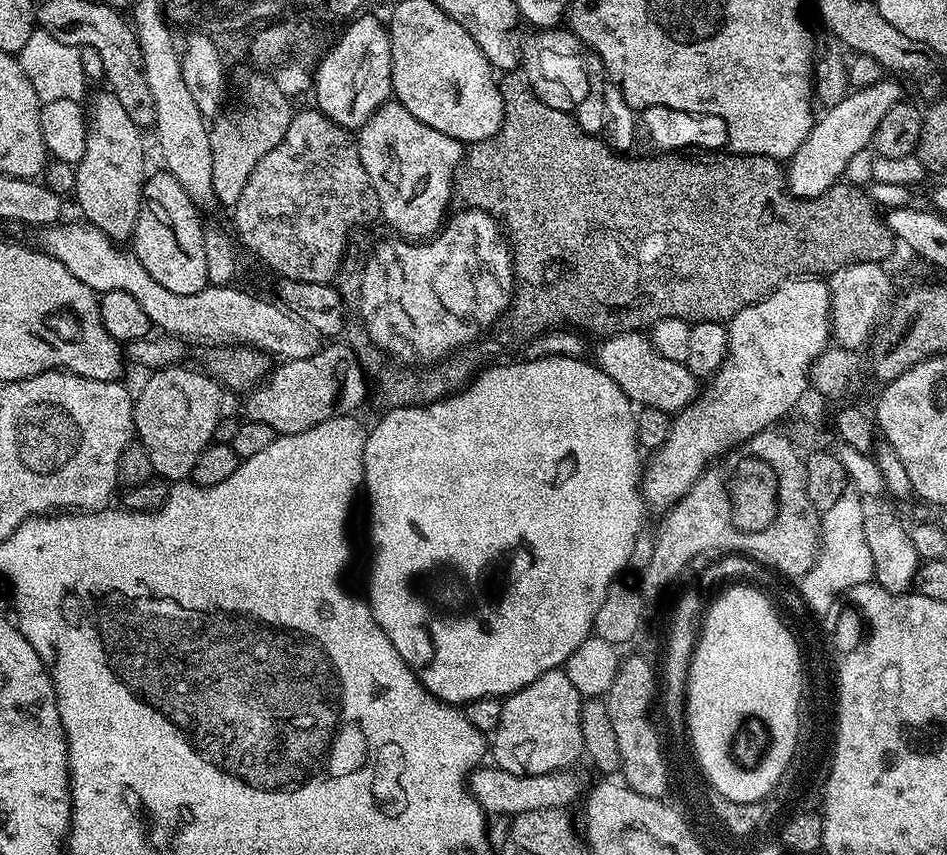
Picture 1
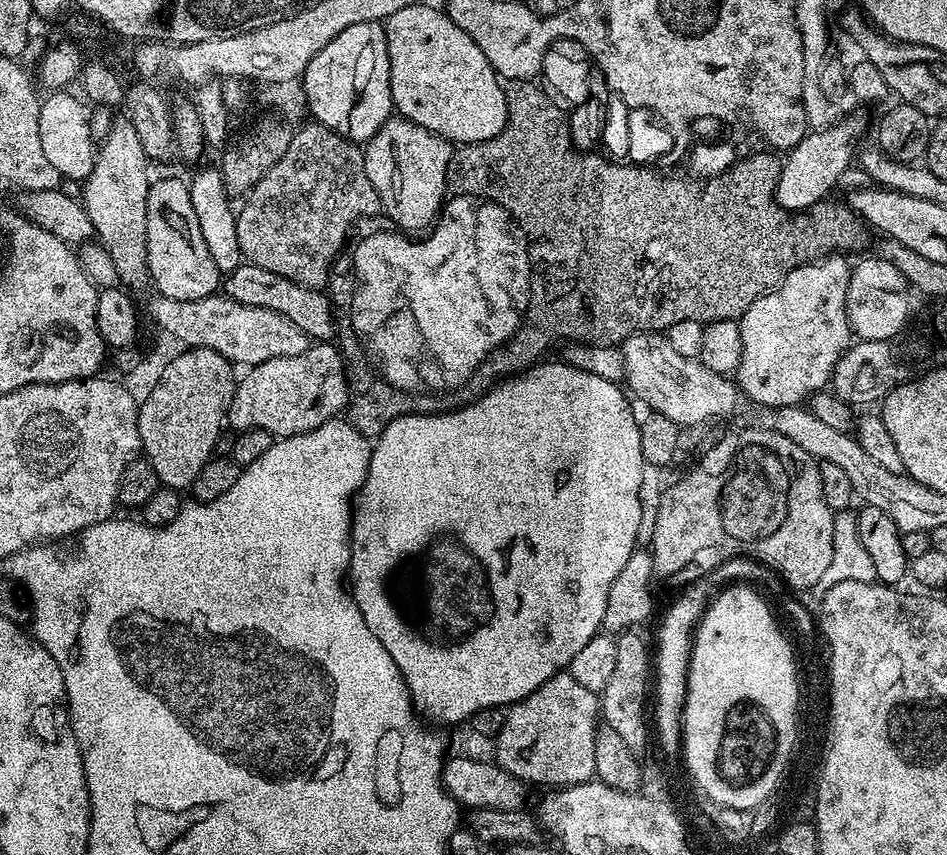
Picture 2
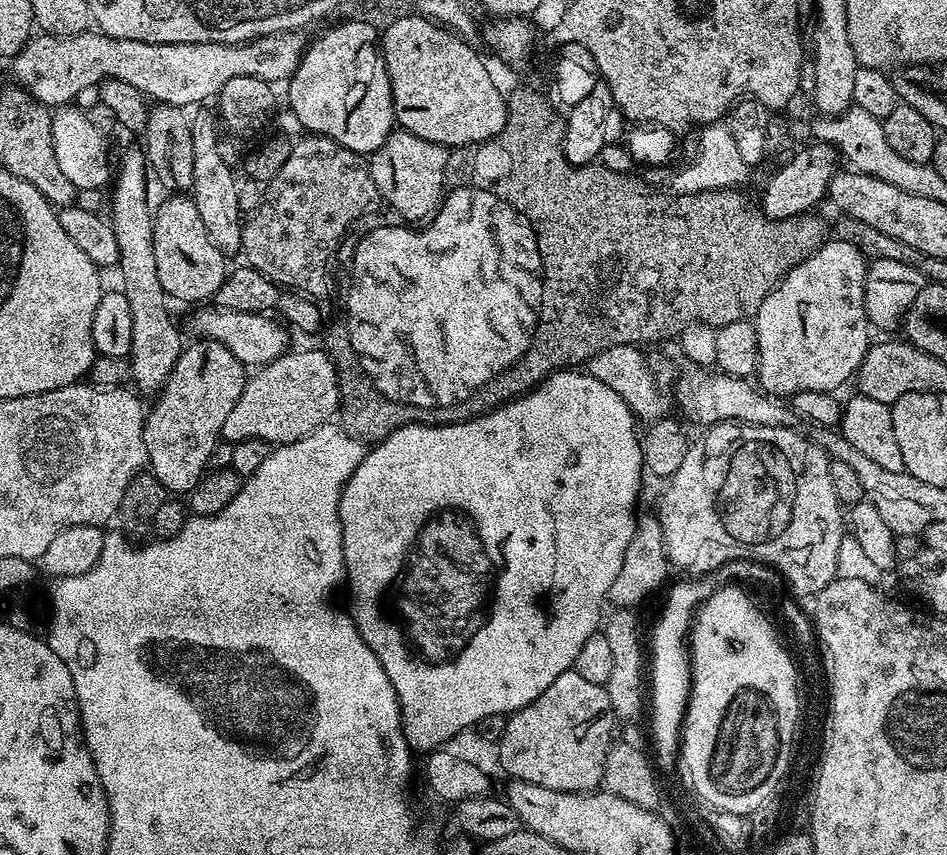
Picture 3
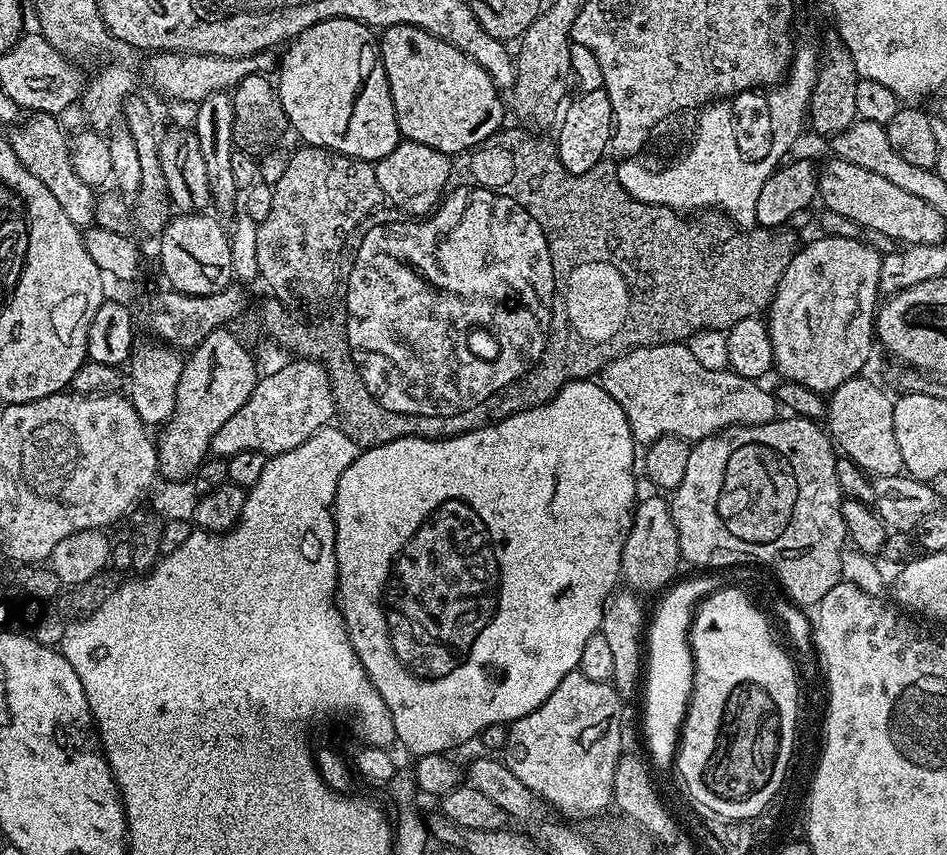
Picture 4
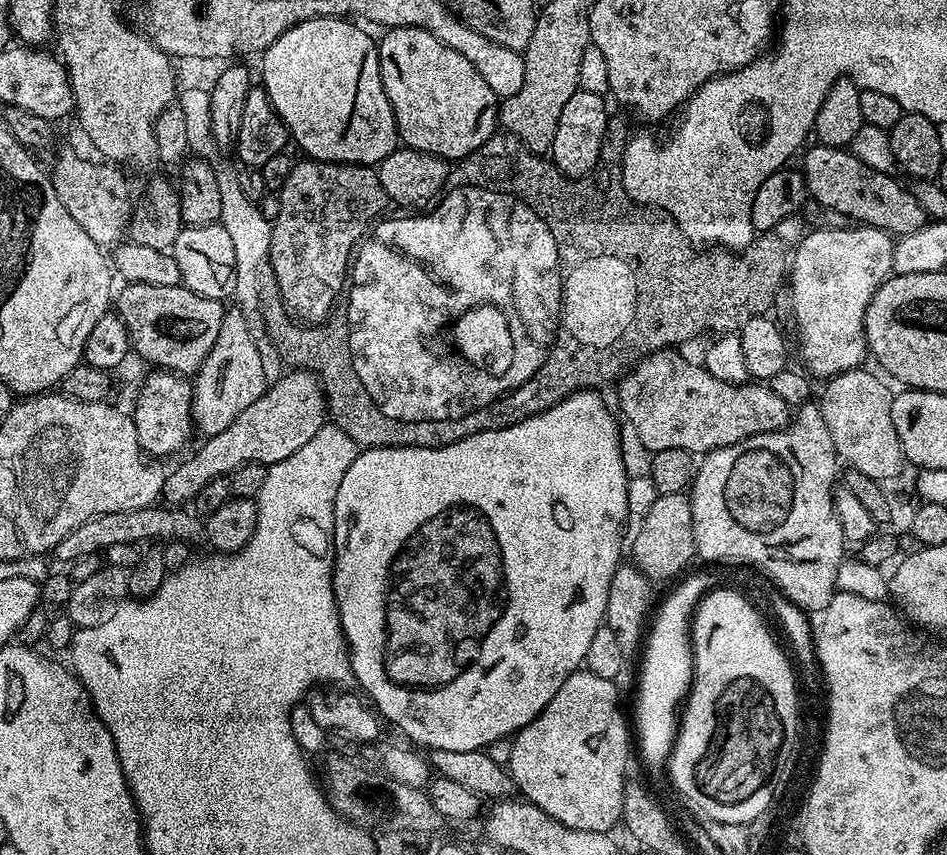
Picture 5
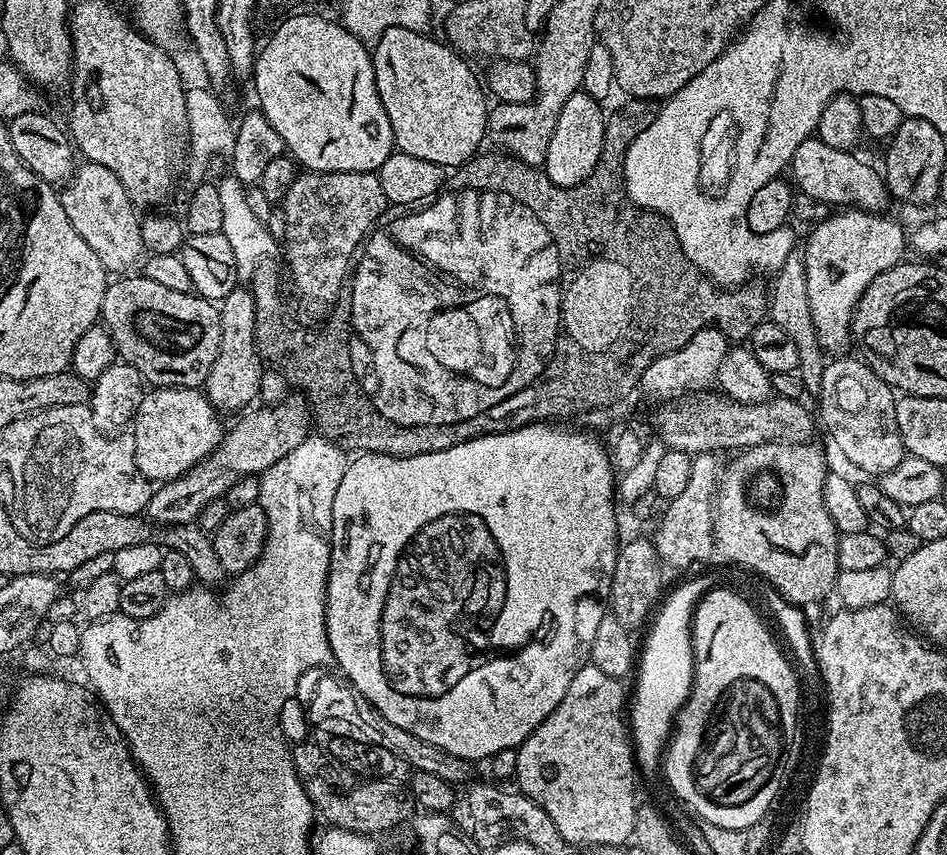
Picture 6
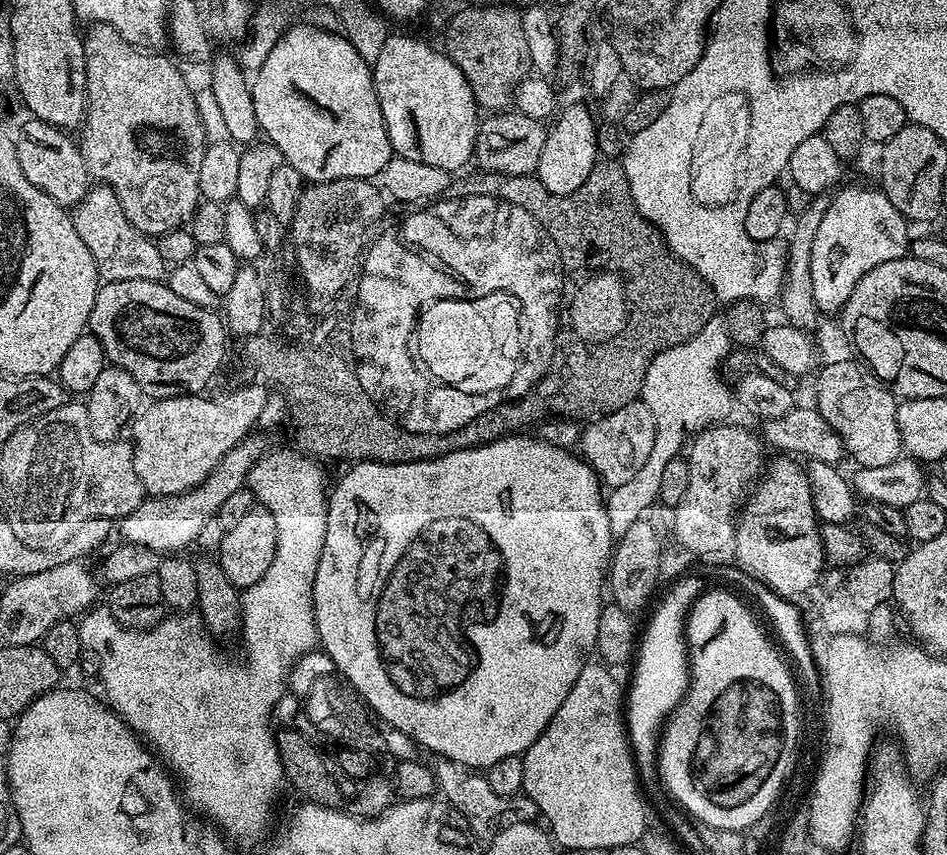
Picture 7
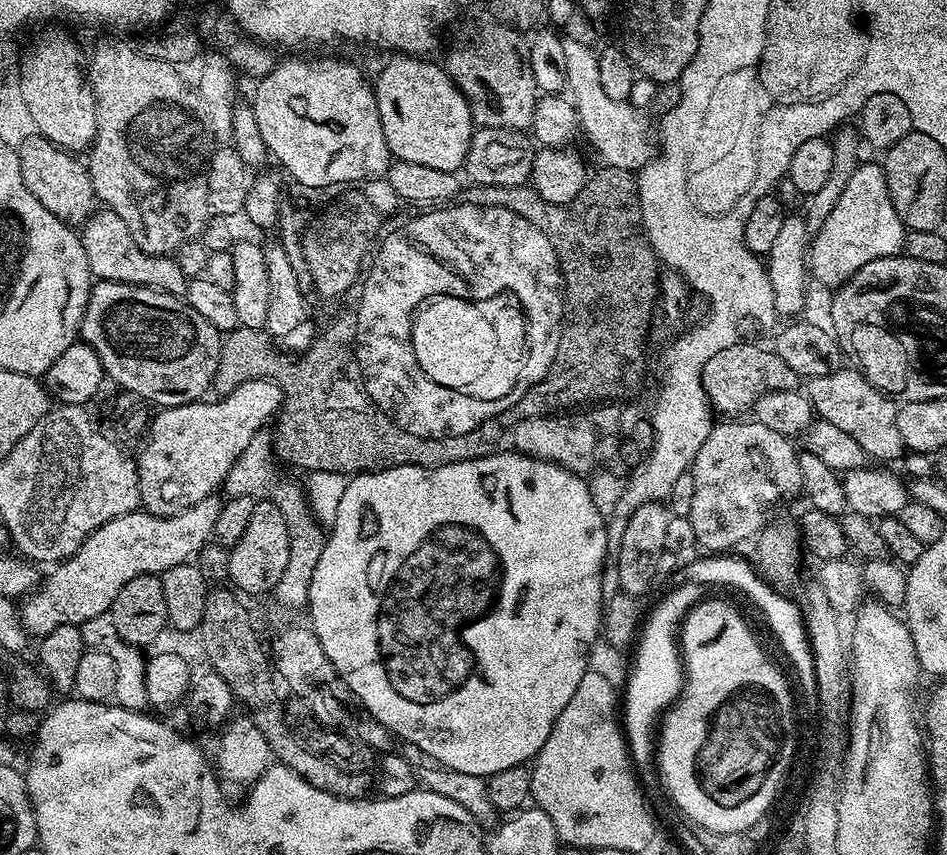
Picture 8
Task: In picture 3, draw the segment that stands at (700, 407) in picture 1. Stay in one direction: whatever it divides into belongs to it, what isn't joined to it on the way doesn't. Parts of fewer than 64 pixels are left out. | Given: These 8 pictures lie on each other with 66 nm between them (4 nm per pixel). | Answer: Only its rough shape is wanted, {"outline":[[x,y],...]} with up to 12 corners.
{"outline":[[829,239],[758,306],[759,387],[835,393],[868,353],[869,261]]}

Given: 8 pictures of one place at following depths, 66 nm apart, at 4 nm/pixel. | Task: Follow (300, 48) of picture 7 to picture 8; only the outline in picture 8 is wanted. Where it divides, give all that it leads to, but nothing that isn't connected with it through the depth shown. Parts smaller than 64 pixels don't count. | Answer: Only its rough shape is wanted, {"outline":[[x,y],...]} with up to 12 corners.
{"outline":[[292,54],[260,79],[262,142],[309,190],[390,153],[356,64]]}

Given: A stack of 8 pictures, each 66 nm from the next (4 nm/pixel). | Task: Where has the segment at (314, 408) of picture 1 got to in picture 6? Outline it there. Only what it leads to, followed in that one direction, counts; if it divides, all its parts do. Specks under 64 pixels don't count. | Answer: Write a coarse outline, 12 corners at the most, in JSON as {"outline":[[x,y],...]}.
{"outline":[[288,394],[245,411],[220,445],[146,509],[191,524],[238,478],[260,476],[302,446],[309,401]]}

